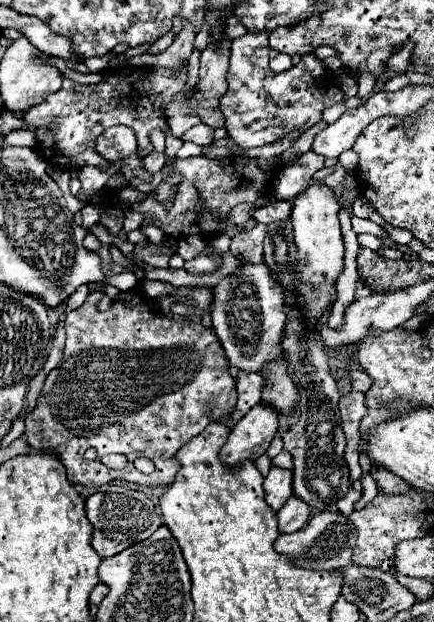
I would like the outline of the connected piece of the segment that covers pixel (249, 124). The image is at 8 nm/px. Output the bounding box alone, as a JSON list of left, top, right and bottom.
[220,32,344,148]

